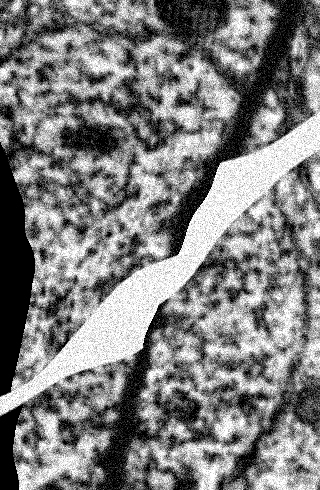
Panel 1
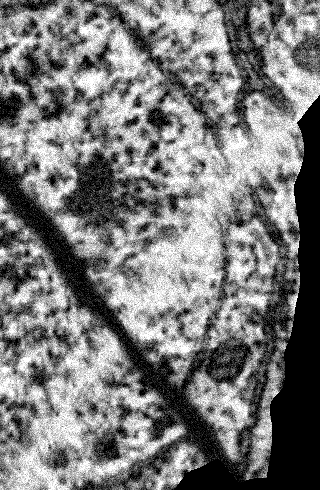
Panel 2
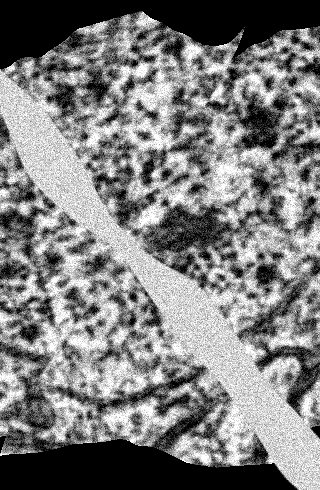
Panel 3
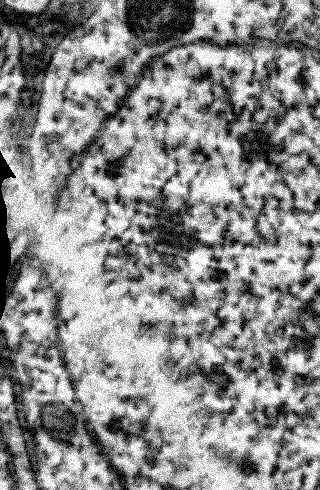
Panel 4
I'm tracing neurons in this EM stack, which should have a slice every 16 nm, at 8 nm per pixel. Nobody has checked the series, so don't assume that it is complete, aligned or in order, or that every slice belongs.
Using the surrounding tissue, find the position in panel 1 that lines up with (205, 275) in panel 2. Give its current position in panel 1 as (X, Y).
(286, 321)

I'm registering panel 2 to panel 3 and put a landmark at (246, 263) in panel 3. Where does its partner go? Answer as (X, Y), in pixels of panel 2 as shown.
(141, 137)

